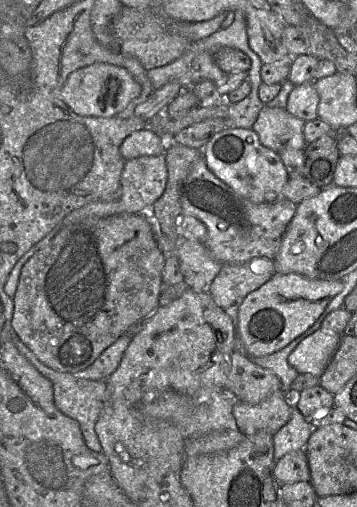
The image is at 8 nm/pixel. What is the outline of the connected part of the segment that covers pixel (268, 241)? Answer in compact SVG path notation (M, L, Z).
M200 156L192 165L181 188L181 214L200 220L207 228L204 245L223 265L243 264L254 258L274 260L283 235L297 210L287 198L273 203L253 203L219 179Z

